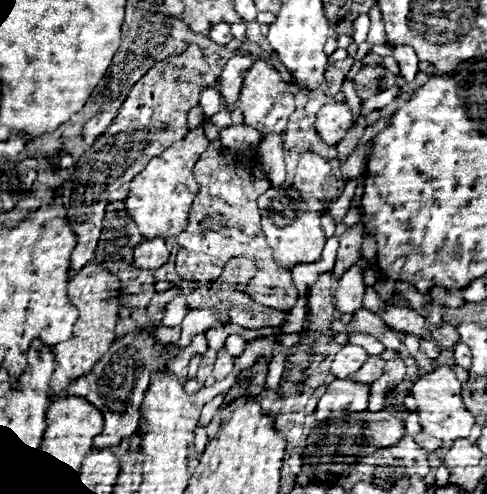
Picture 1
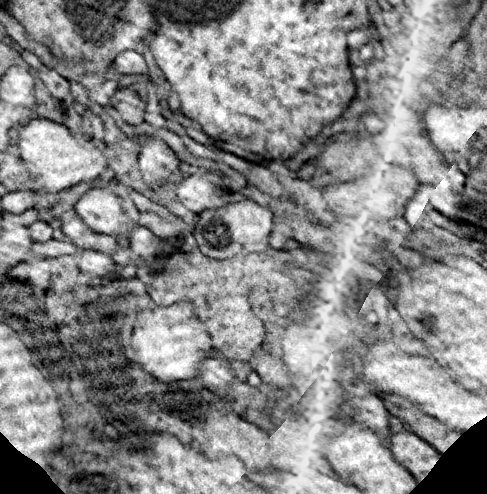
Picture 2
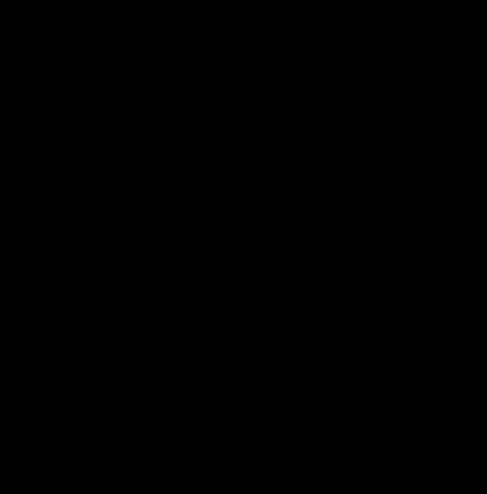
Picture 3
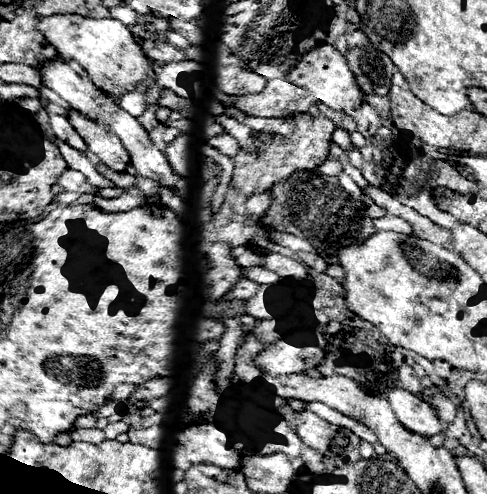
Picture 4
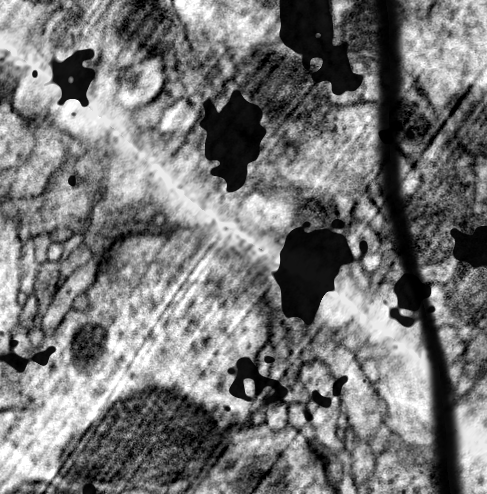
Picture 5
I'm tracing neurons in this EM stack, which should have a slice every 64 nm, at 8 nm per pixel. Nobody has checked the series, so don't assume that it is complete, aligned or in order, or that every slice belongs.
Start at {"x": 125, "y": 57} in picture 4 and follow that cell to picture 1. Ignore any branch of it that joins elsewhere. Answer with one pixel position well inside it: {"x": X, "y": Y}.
{"x": 298, "y": 36}

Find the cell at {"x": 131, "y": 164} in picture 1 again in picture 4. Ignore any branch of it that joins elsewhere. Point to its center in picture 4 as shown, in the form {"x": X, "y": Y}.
{"x": 277, "y": 28}

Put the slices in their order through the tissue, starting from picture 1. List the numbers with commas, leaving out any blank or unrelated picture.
1, 2, 5, 4

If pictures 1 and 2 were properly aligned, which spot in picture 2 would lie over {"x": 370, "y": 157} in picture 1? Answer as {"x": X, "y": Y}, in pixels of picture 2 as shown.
{"x": 202, "y": 134}

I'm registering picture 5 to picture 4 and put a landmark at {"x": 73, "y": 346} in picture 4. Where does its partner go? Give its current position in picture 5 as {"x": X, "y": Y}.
{"x": 114, "y": 347}

